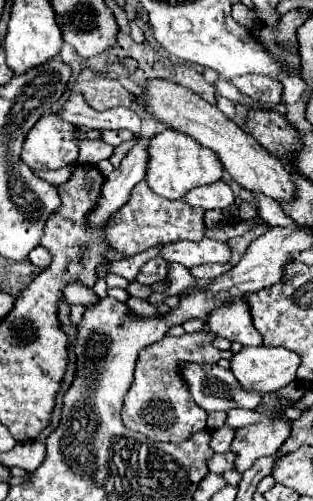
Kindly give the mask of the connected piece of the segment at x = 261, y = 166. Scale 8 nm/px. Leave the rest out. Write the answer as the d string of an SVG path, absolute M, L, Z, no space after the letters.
M149 80L145 92L147 92L147 100L139 100L139 102L155 120L161 120L167 126L195 138L203 148L213 150L219 156L225 170L243 188L247 188L249 192L263 192L271 196L275 202L281 200L289 202L295 198L295 184L291 182L291 174L283 168L283 164L275 160L275 156L271 156L265 148L261 148L253 136L237 128L237 124L229 120L217 106L207 104L201 96L195 96L195 92L167 80Z

